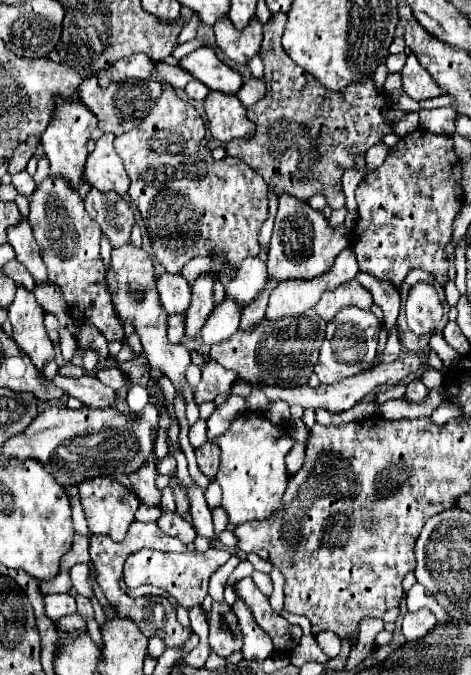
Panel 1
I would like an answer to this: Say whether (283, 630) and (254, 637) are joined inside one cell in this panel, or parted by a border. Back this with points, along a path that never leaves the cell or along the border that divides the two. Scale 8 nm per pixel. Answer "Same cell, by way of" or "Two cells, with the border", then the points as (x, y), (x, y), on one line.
Two cells, with the border (237, 598), (240, 598), (242, 602), (247, 604), (248, 610), (252, 611), (259, 627), (265, 633), (268, 633), (268, 638), (272, 639), (274, 654)

